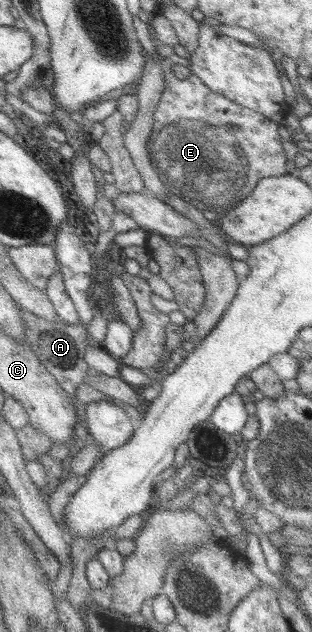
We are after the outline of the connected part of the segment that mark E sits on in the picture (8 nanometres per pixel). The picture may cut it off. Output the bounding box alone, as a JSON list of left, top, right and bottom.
[145,54,287,214]

